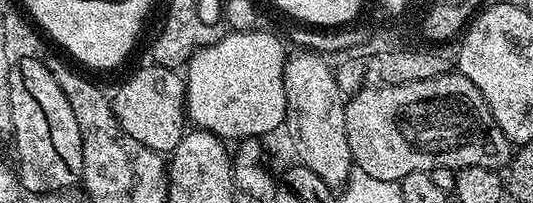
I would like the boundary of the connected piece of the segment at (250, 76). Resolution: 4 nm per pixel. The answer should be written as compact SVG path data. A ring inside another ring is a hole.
M260 28L242 33L226 32L214 45L200 49L193 55L184 74L185 107L188 120L196 128L207 129L216 137L233 143L238 139L264 138L264 133L273 133L277 128L285 125L287 56L285 57L285 49L275 34L261 32Z

